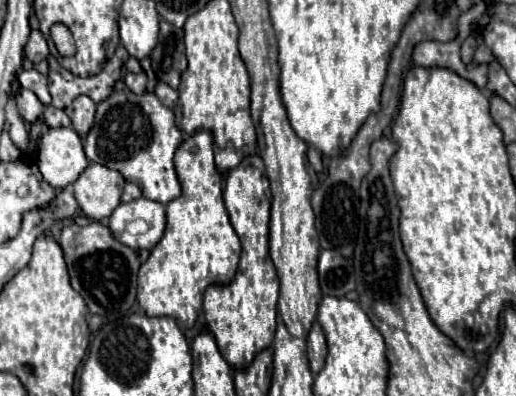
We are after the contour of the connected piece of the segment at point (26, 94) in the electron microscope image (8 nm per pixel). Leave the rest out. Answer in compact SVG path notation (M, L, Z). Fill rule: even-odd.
M20 88L16 92L16 104L18 104L18 110L20 110L20 116L26 120L26 122L34 122L36 118L42 116L42 102L38 100L38 96L32 92L32 90L26 90L26 88Z

